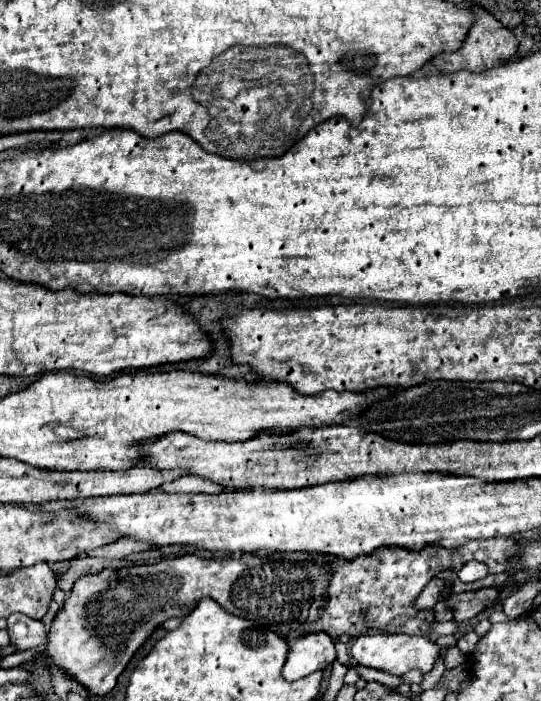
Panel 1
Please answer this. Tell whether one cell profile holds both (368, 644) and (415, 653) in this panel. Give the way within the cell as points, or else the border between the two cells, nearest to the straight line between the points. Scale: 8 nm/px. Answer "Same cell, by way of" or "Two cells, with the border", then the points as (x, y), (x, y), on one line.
Same cell, by way of (398, 656)

